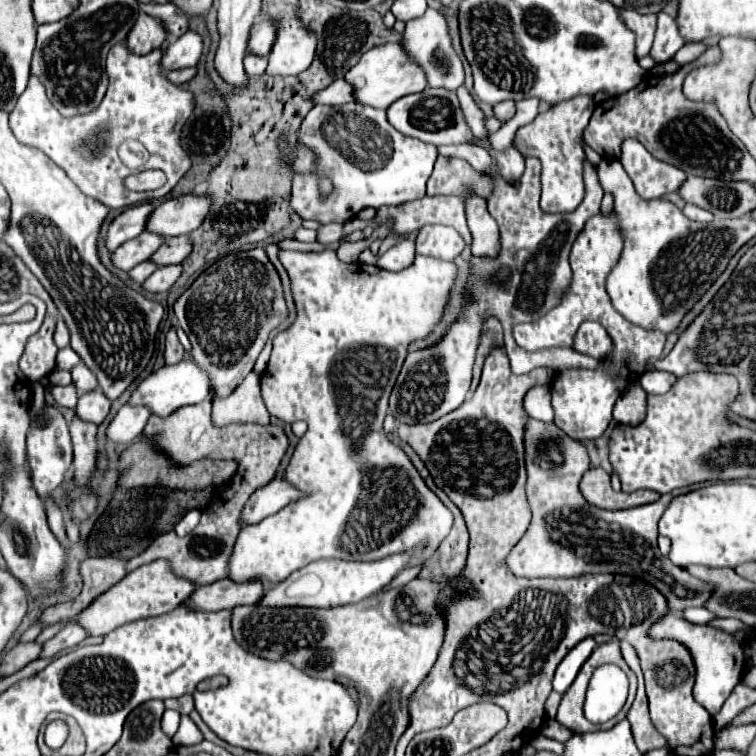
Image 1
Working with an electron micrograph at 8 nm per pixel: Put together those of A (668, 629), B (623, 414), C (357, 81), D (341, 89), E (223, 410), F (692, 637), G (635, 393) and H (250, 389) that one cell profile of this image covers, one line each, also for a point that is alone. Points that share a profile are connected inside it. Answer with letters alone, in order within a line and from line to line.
A F
B G
C
D
E H

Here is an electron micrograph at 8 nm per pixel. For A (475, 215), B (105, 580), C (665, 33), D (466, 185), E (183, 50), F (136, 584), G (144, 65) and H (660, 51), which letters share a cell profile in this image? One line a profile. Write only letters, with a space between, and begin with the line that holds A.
A
B
C H
D
E
F
G

